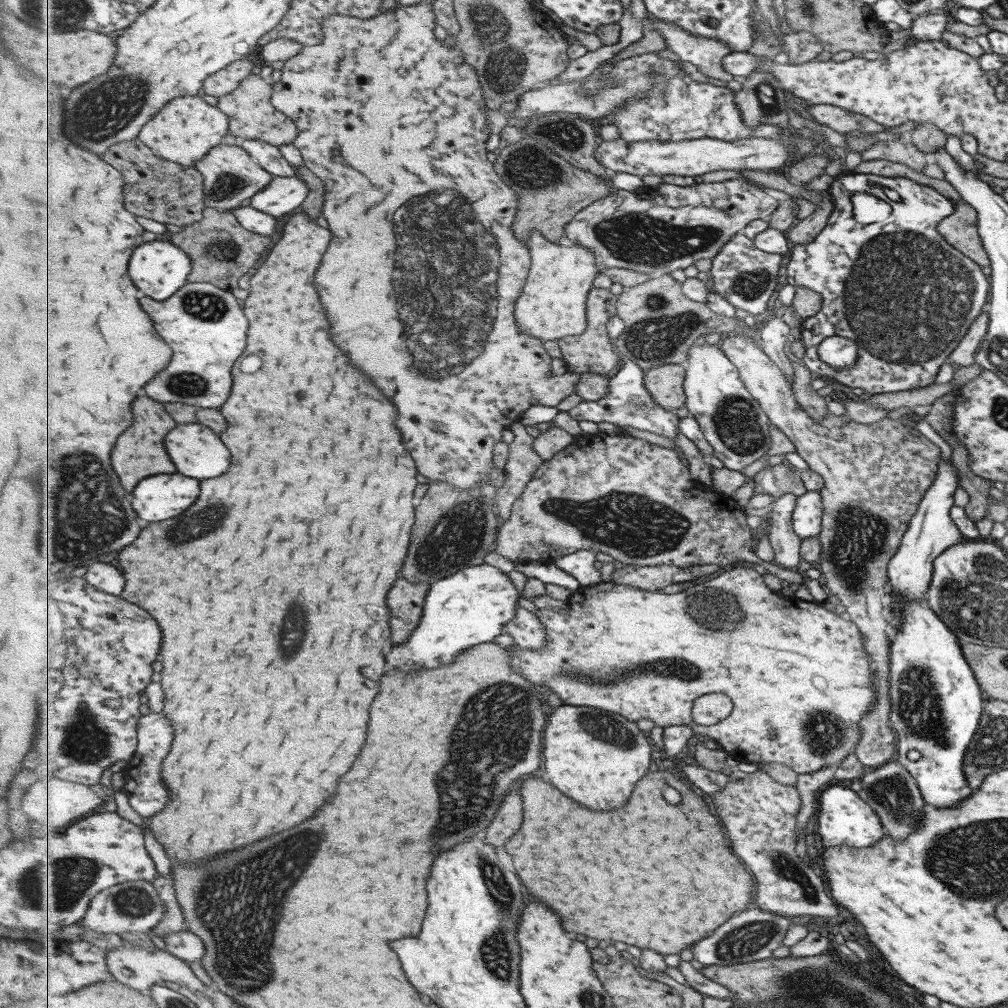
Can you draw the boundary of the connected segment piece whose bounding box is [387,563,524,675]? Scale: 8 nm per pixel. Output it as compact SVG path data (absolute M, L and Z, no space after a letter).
M487 563L467 567L453 576L439 579L431 584L419 626L409 641L393 646L387 660L393 668L409 675L422 672L423 668L447 667L461 652L493 642L499 634L503 634L517 616L517 601L523 597L524 594L513 586L507 573Z

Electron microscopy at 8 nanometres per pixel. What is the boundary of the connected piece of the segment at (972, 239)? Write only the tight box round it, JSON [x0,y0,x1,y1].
[937,200,989,267]

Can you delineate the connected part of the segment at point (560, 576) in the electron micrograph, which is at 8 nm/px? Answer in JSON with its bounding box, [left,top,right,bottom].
[514,561,581,592]

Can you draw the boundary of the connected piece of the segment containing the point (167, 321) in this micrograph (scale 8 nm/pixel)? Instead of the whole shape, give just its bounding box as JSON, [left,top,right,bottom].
[143,284,249,408]

